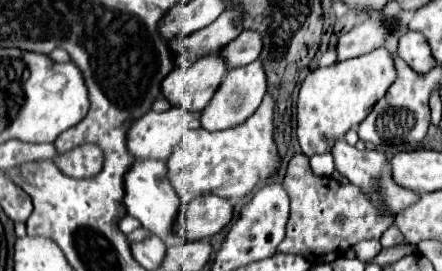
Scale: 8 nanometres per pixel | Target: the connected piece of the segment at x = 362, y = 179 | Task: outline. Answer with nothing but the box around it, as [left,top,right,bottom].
[333,138,419,216]

